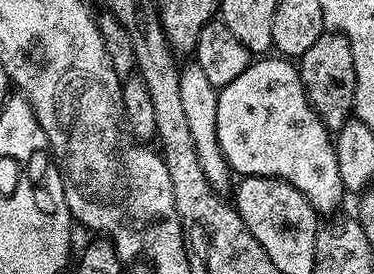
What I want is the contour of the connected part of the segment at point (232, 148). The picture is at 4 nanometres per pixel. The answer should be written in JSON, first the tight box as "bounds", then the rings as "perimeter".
{"bounds":[218,56,346,215],"perimeter":[[[260,56],[252,60],[236,80],[219,89],[218,144],[229,166],[240,176],[280,178],[298,188],[316,209],[317,215],[332,214],[346,198],[342,175],[338,172],[336,144],[329,129],[311,106],[300,79],[300,71],[283,56]]]}

